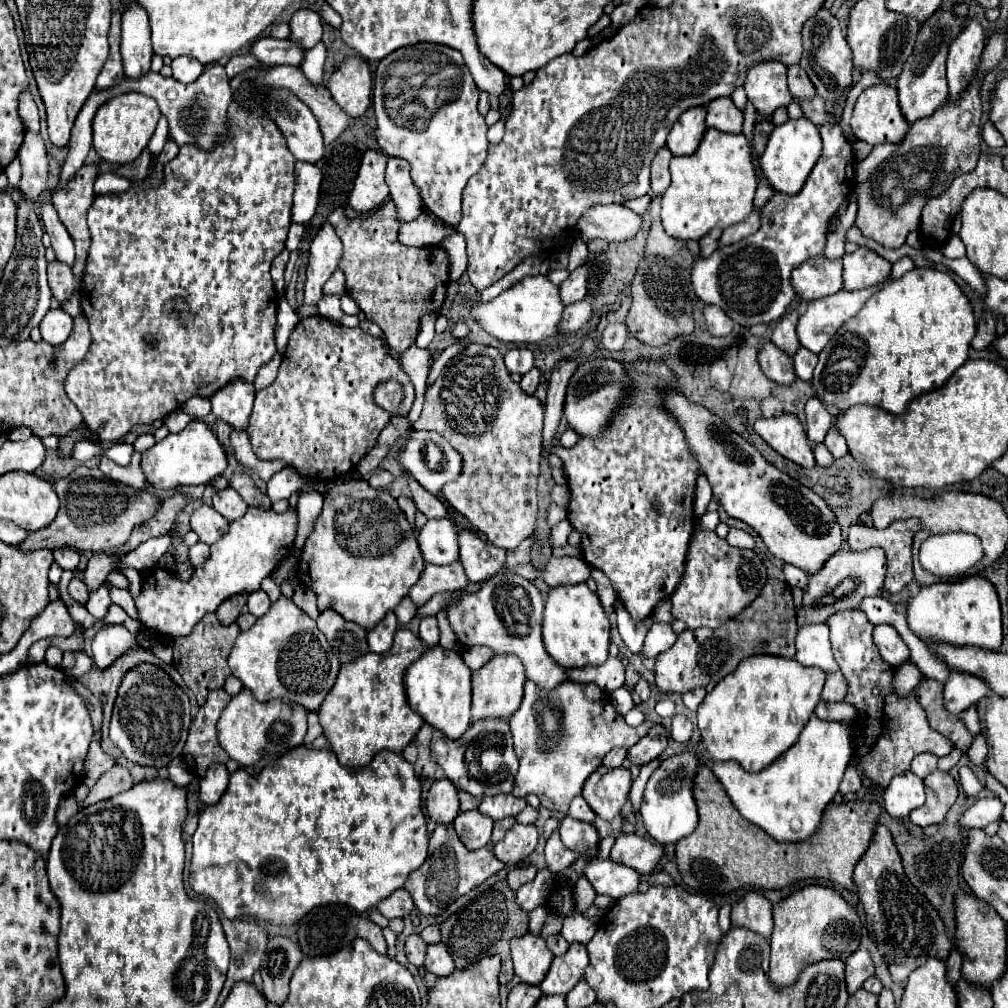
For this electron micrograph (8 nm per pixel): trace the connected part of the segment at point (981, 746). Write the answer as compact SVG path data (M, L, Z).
M979 733L979 735L973 739L973 743L971 743L967 755L969 755L969 759L971 759L975 765L981 765L981 763L985 761L985 755L987 755L987 741L985 741L983 733Z

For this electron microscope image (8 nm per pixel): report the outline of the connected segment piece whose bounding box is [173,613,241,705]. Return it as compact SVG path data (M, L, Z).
M207 613L187 637L175 637L173 663L175 663L177 671L181 673L181 677L185 679L187 687L195 693L199 705L205 705L209 691L223 687L225 677L231 673L229 665L227 665L227 657L229 657L239 633L241 633L241 629L237 623L231 623L225 627L225 625L221 625L221 621L217 619L215 613Z

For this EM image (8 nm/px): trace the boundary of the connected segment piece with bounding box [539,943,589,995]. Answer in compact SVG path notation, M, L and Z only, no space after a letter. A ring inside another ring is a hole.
M571 943L565 955L553 959L547 977L539 985L541 991L545 995L555 995L555 993L565 995L573 985L577 985L579 979L583 979L587 961L589 957L587 957L585 945Z

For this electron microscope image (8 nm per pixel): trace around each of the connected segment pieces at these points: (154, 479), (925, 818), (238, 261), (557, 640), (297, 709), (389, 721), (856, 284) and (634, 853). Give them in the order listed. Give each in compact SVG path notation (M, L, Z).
M195 419L183 431L169 433L163 441L155 443L151 449L141 453L141 469L151 487L161 491L171 491L179 485L207 485L215 475L221 475L227 467L227 457L217 437L209 427Z
M939 769L929 773L923 781L925 781L927 801L923 807L911 811L911 815L909 815L911 823L915 823L919 827L927 827L931 823L941 823L959 795L959 785L955 783L955 779L949 773L943 773Z
M259 95L245 103L233 99L227 111L229 135L221 137L217 145L209 151L199 149L199 145L183 145L179 155L163 167L163 183L159 187L140 187L137 181L123 193L97 195L89 209L89 229L91 229L91 249L85 267L83 287L81 287L81 307L91 325L91 349L87 357L67 375L65 391L71 401L81 411L85 425L95 431L103 441L117 441L129 433L133 425L149 425L165 415L177 411L191 397L211 397L229 381L249 381L253 383L257 371L271 361L277 353L275 327L277 327L277 291L269 267L273 259L285 249L287 231L291 225L291 201L293 201L293 167L295 157L287 149L287 139L283 131L267 117L269 101Z
M585 583L553 587L545 603L543 617L543 641L547 653L565 669L585 667L585 665L603 665L609 659L609 641L611 625L601 607L599 597L589 591Z
M241 689L223 711L217 729L219 743L227 755L239 765L249 767L255 765L257 757L263 753L277 753L283 749L299 747L307 733L307 709L303 709L303 705L285 703L279 699L259 703L249 689Z
M409 629L395 633L395 643L387 653L365 653L363 657L341 665L339 677L319 707L319 721L341 765L363 767L375 753L387 749L401 753L417 735L423 719L411 711L405 695L403 677L411 663L425 653L423 641Z
M867 247L843 255L843 289L857 291L881 283L891 271L891 263Z
M623 833L615 839L609 859L615 863L633 867L645 875L655 869L661 855L663 855L663 849L659 845L653 845L635 833Z

